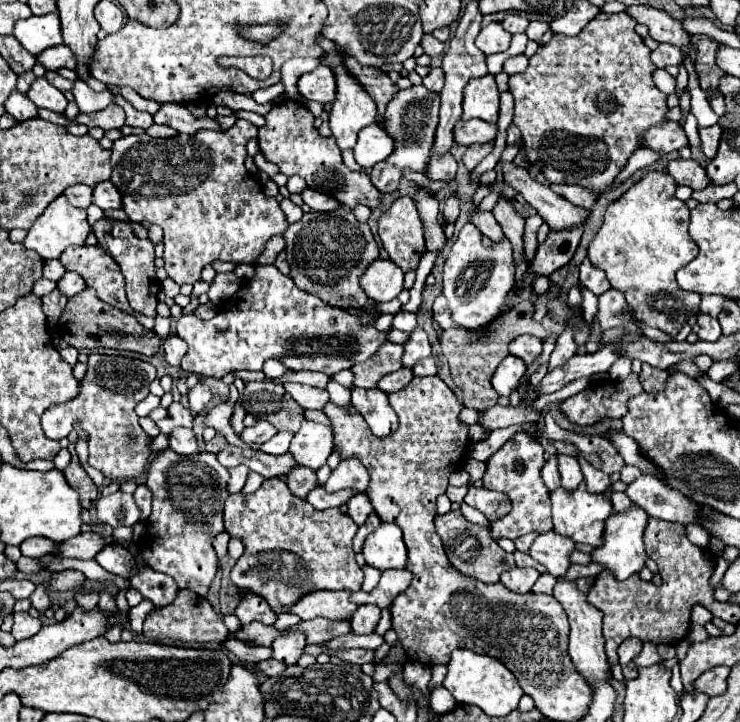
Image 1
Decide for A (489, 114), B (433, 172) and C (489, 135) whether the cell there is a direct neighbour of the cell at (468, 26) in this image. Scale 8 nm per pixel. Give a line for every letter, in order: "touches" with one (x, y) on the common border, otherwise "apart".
A: touches (463, 90)
B: touches (440, 155)
C: touches (453, 131)

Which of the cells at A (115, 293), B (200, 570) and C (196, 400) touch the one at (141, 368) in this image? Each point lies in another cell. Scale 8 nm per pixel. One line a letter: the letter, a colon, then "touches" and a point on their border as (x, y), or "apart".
A: apart
B: touches (148, 463)
C: apart

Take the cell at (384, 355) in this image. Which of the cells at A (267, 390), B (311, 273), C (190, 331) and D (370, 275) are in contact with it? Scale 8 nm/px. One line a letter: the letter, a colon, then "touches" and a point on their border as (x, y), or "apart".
A: apart
B: apart
C: touches (369, 356)
D: apart

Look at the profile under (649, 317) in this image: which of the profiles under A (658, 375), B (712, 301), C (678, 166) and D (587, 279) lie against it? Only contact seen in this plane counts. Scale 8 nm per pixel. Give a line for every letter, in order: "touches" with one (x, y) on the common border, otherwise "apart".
A: apart
B: touches (699, 303)
C: touches (672, 178)
D: touches (602, 270)

